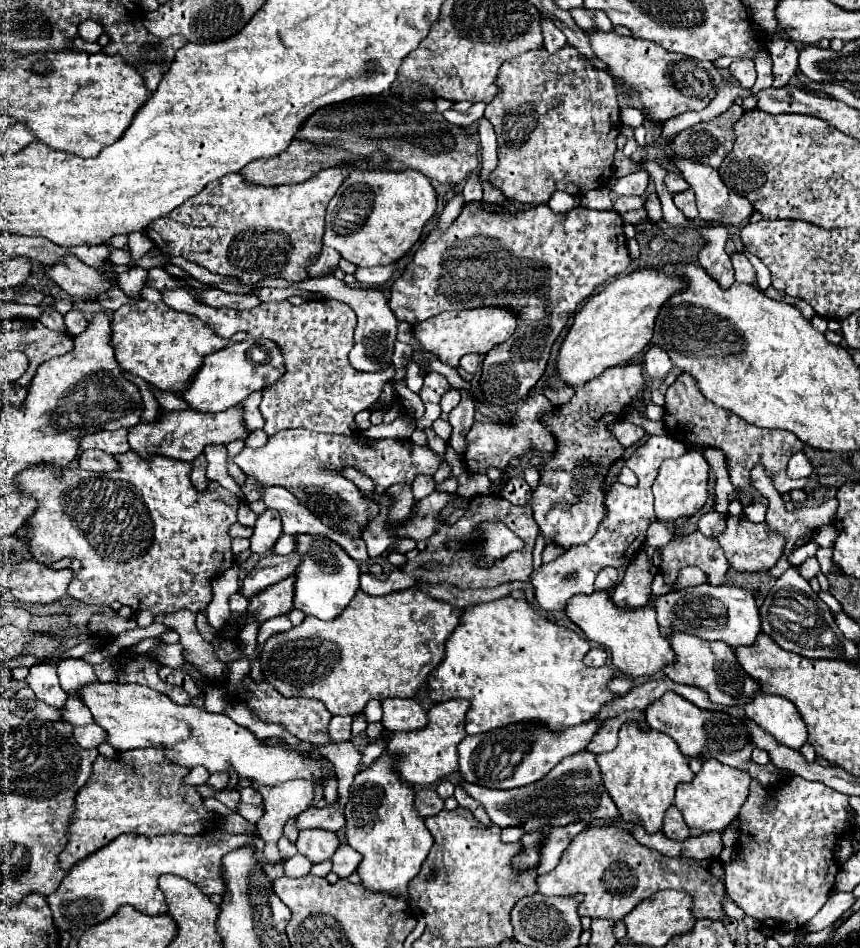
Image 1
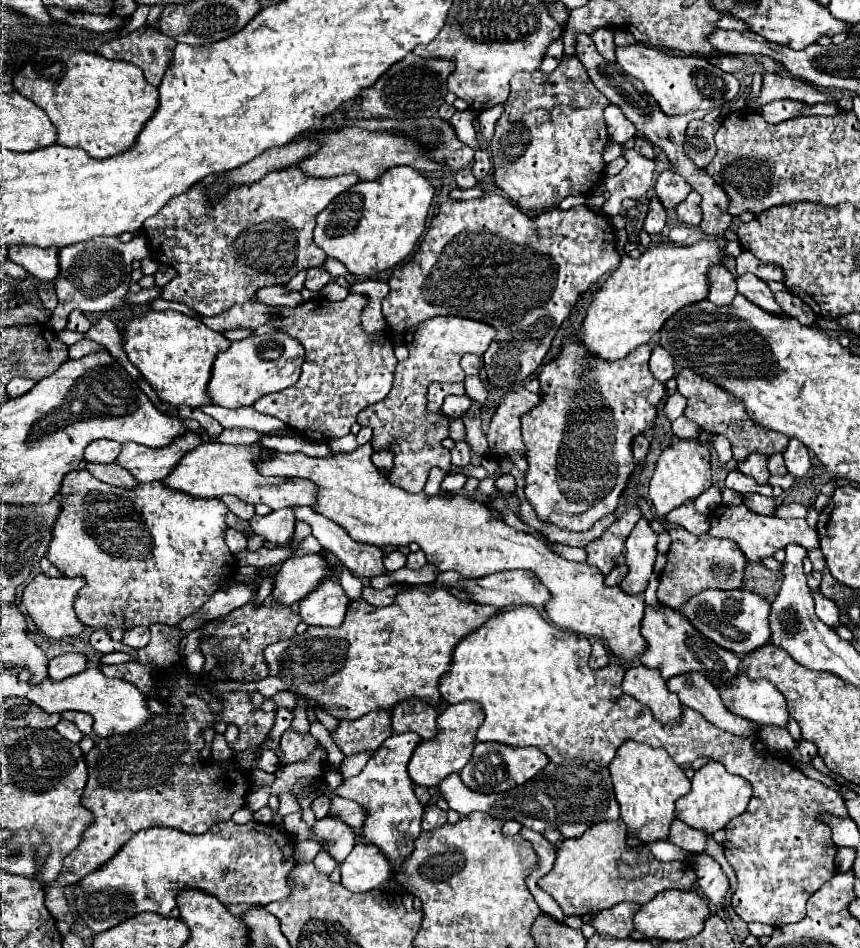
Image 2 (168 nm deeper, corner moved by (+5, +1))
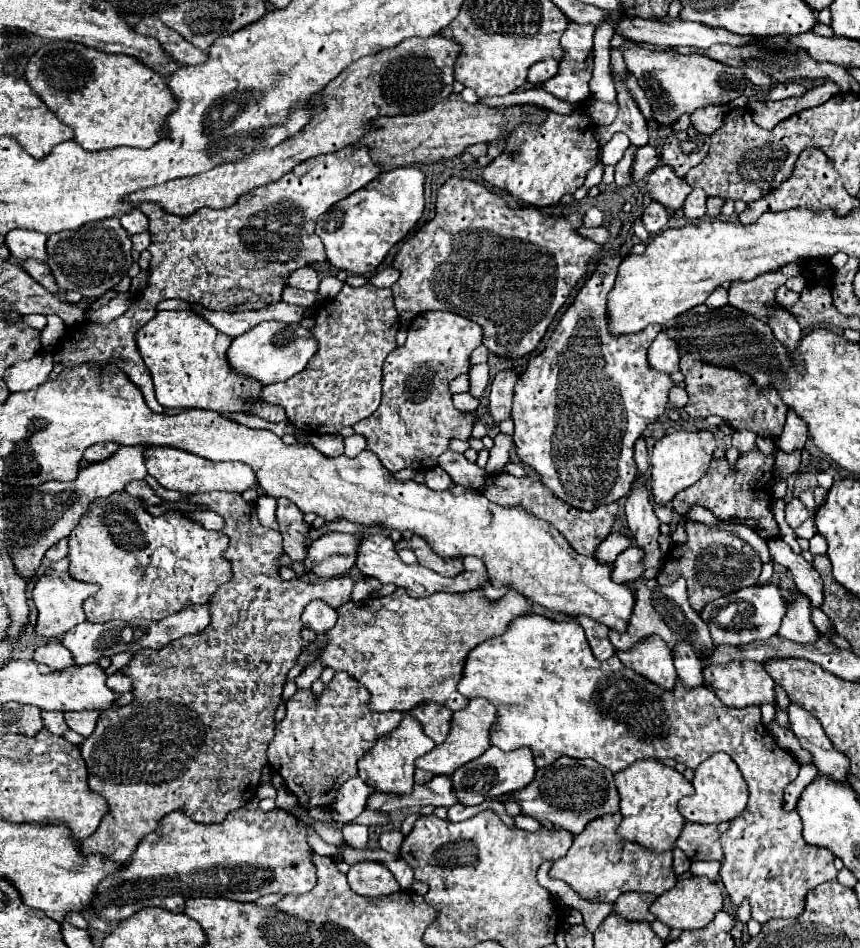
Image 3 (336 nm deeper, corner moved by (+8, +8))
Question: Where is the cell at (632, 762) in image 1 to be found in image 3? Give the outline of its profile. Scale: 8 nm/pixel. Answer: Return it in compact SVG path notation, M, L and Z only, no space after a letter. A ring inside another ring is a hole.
M654 758L636 760L634 764L630 764L630 768L616 772L614 780L620 794L620 812L624 816L622 824L618 826L618 836L634 840L654 852L672 850L684 826L684 818L676 810L676 804L682 796L694 792L692 784L676 768L666 766Z

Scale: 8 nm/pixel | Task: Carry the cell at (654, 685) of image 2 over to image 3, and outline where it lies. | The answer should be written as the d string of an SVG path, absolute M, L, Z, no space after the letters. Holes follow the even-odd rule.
M658 636L636 644L630 652L616 652L616 656L626 664L626 668L658 684L662 690L674 690L676 670L672 664L672 652Z

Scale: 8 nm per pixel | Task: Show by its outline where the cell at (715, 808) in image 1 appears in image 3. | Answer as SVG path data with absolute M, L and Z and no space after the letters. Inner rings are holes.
M722 752L710 756L696 768L692 784L694 784L694 796L686 796L678 802L678 812L684 816L686 822L720 824L736 818L746 808L748 786L744 782L744 776L740 774L738 766L732 762L732 758Z

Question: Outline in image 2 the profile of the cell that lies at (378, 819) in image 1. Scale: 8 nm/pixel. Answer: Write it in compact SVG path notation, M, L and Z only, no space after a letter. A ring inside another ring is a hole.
M417 733L391 735L389 739L385 739L383 747L379 747L371 755L371 759L357 777L347 779L343 785L337 787L337 795L353 799L365 807L367 821L363 825L363 837L365 841L377 845L387 855L395 871L409 855L409 851L413 851L413 843L421 833L423 805L413 793L413 781L407 773L407 763L419 743L421 737Z

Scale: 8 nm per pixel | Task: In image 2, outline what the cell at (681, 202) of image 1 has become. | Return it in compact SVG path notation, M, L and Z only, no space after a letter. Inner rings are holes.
M691 191L689 197L681 205L677 205L679 221L685 225L699 225L703 219L699 205L701 205L701 195L697 195L697 191Z

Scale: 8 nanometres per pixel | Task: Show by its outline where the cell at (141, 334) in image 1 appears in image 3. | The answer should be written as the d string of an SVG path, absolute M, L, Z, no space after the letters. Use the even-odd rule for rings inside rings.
M190 310L158 312L136 332L136 346L152 374L156 398L166 408L204 408L220 414L248 412L246 398L260 400L260 384L230 372L226 352L232 338Z

